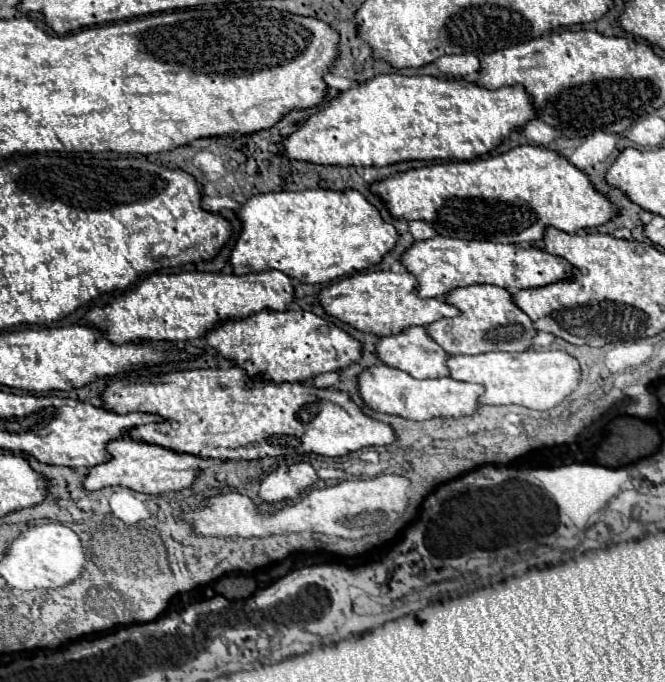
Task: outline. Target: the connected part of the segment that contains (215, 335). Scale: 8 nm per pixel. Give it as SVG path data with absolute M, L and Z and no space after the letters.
M261 310L243 320L227 320L205 340L209 348L219 350L221 356L247 370L247 376L263 374L271 382L305 382L317 374L339 372L357 362L363 348L359 340L331 320L305 310Z

